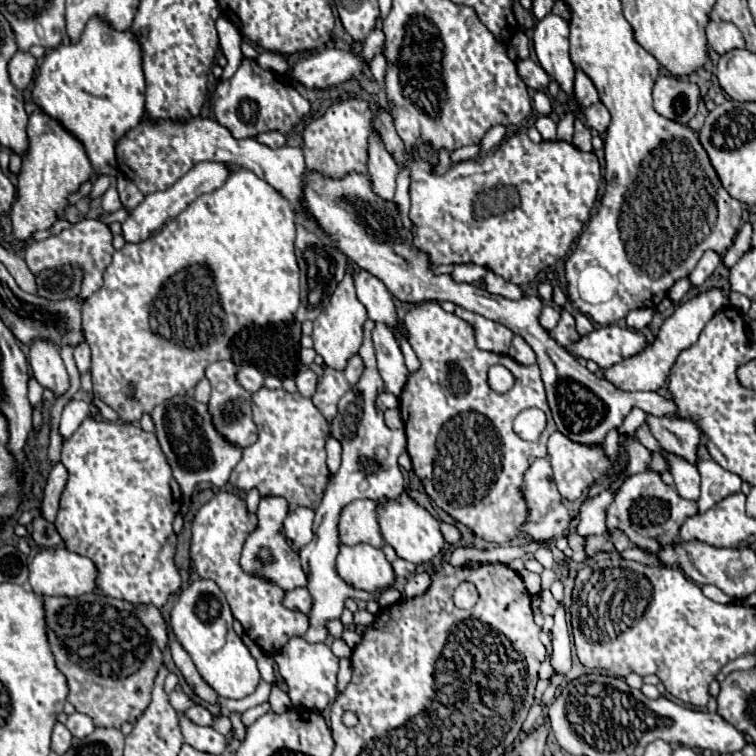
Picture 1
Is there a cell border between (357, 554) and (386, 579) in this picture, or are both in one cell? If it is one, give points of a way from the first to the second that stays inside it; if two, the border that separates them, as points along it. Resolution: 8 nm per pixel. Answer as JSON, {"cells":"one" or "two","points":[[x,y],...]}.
{"cells":"one","points":[[381,580]]}

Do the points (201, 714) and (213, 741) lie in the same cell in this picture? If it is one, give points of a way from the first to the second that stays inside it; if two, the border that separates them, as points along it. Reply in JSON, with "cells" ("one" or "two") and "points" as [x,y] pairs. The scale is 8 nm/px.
{"cells":"two","points":[[184,713],[184,715],[186,715],[186,717],[190,719],[190,721],[196,723],[196,725],[212,726]]}

